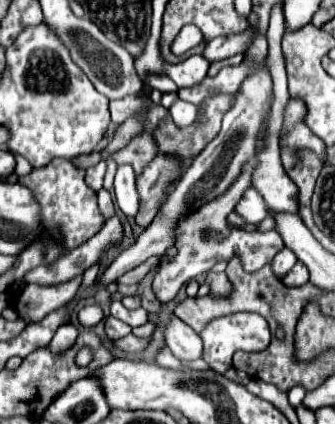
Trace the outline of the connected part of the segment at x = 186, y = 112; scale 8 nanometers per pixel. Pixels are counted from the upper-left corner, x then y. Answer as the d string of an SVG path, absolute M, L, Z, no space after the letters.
M177 98L177 102L173 102L173 106L169 108L173 120L179 124L179 126L185 126L185 124L191 124L195 120L195 114L197 114L197 108L193 104L187 104L187 102L181 102Z

